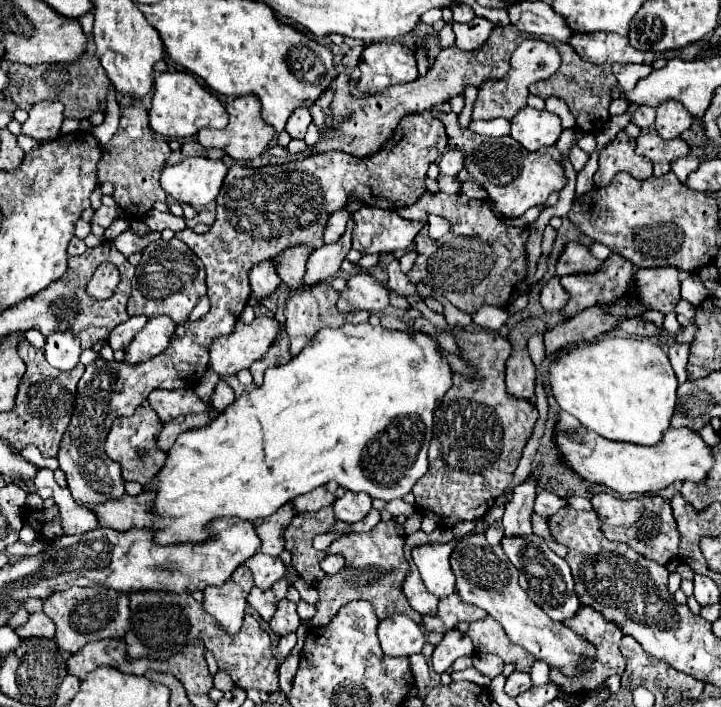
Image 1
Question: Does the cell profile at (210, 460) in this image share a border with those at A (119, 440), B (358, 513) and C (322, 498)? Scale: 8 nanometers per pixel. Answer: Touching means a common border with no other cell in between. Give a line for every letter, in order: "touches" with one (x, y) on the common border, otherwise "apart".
A: touches (162, 465)
B: touches (362, 491)
C: touches (308, 491)

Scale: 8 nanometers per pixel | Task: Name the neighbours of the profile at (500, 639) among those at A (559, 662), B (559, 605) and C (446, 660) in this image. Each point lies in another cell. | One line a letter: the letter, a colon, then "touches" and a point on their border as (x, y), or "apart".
A: touches (510, 639)
B: apart
C: touches (468, 638)

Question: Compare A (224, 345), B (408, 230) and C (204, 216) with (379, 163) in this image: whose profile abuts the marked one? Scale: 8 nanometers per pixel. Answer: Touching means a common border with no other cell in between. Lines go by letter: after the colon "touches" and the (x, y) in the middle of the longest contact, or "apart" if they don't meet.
A: touches (214, 339)
B: touches (379, 207)
C: touches (215, 217)

